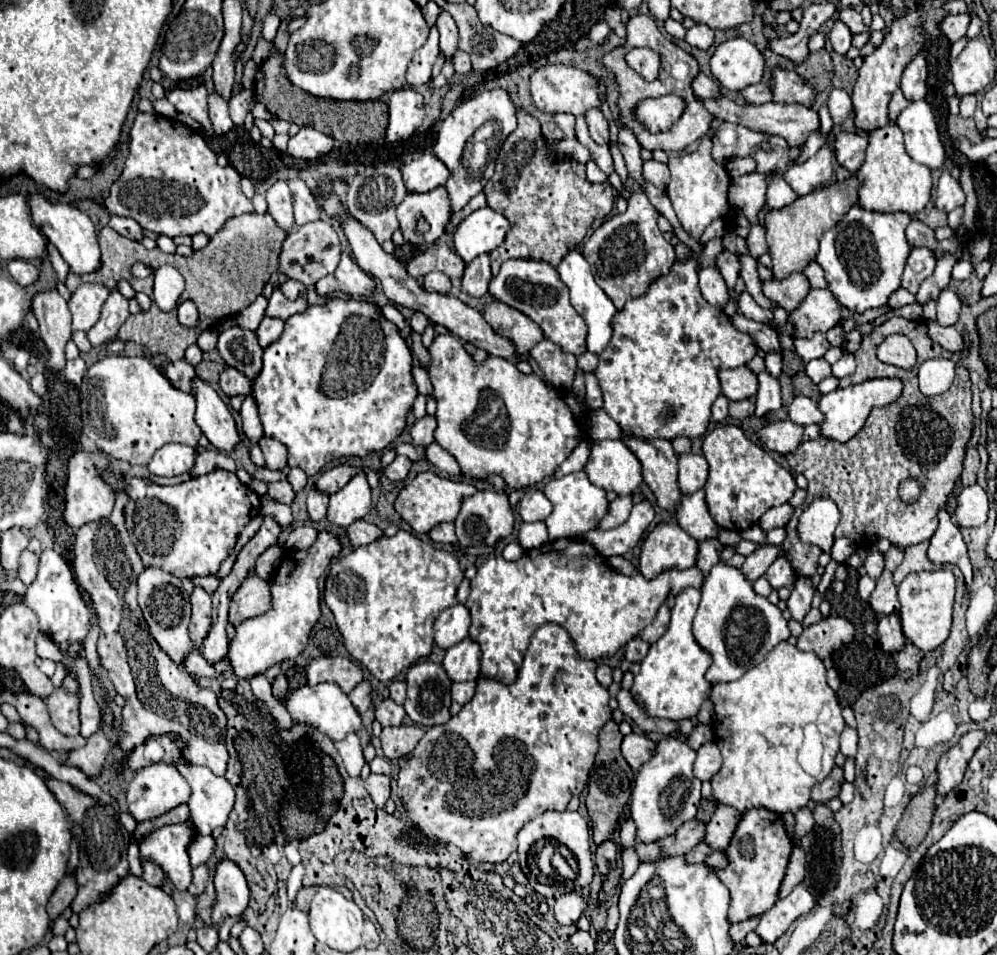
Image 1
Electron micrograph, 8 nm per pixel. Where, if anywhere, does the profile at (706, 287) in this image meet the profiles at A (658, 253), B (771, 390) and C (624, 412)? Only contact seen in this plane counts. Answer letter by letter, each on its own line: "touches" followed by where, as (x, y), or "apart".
A: apart
B: apart
C: touches (702, 294)

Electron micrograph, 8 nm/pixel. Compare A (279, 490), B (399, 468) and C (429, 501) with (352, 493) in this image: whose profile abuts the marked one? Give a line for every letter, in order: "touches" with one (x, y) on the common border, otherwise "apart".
A: apart
B: apart
C: apart

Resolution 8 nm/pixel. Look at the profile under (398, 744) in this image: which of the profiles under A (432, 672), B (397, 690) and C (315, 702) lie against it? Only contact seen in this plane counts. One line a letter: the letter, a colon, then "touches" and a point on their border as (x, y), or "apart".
A: touches (420, 725)
B: apart
C: apart

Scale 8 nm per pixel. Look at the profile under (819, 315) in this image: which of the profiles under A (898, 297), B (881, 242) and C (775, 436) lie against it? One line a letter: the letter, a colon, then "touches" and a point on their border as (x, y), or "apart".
A: apart
B: touches (834, 297)
C: apart

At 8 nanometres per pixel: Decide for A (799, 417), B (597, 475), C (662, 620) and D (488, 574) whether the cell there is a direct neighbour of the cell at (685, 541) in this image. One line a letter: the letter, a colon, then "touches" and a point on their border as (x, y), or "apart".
A: apart
B: apart
C: apart
D: touches (665, 569)

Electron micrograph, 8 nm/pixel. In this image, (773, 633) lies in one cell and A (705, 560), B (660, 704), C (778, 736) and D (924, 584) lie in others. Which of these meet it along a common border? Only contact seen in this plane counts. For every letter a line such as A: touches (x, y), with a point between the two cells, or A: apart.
A: touches (711, 569)
B: touches (697, 641)
C: touches (753, 667)
D: apart

